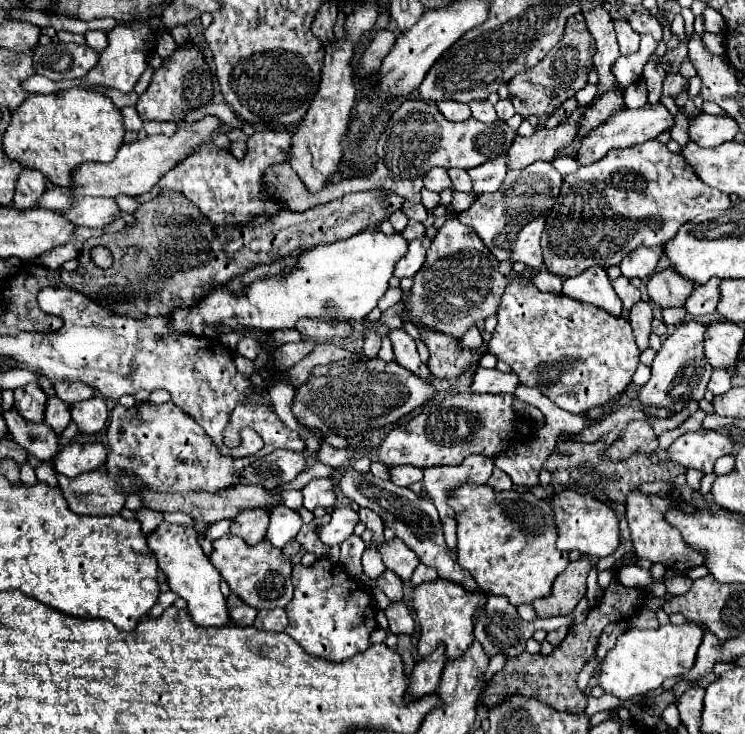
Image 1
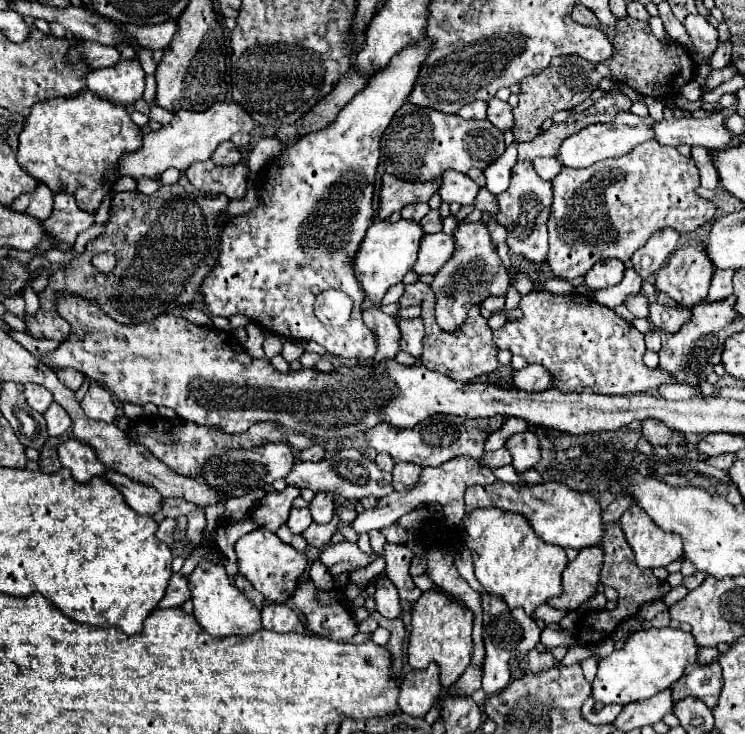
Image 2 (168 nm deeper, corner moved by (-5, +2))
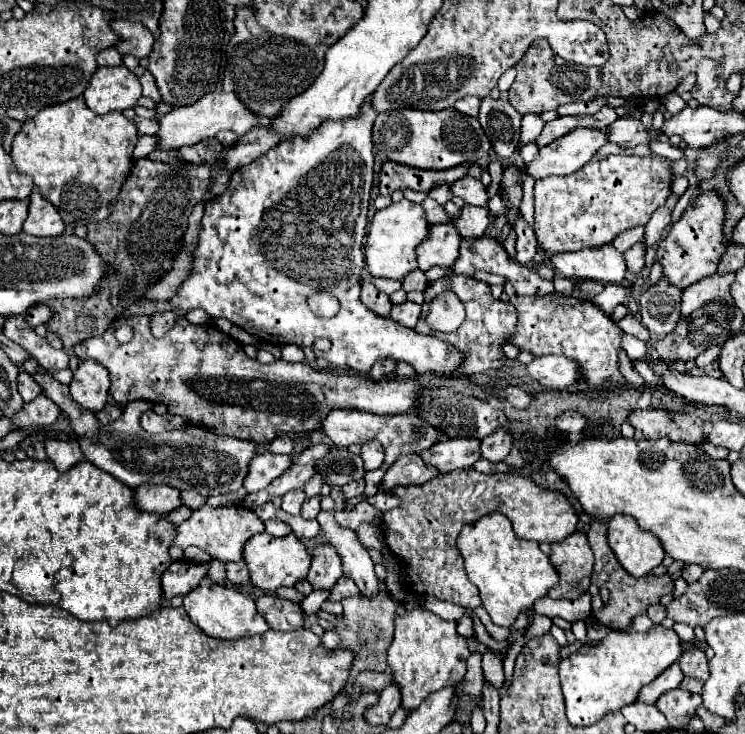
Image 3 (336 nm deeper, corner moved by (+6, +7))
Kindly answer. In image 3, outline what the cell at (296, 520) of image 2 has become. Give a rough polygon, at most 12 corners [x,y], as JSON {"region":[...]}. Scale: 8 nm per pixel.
{"region":[[291,490],[283,496],[283,510],[299,514],[305,500],[303,490]]}

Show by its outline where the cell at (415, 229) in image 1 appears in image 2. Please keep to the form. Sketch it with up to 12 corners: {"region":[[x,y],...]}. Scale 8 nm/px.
{"region":[[430,211],[420,221],[424,233],[442,231],[440,211]]}

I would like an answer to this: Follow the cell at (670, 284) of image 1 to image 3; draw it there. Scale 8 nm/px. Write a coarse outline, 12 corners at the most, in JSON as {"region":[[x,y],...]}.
{"region":[[701,192],[659,242],[677,288],[717,272],[725,200]]}

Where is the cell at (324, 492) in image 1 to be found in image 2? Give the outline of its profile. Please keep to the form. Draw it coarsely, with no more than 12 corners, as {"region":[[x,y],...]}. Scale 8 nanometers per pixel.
{"region":[[320,491],[308,503],[314,523],[330,523],[334,495]]}

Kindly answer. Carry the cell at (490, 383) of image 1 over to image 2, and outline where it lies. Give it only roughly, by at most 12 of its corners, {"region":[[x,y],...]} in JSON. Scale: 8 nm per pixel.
{"region":[[526,365],[512,373],[522,391],[544,391],[552,377],[542,365]]}

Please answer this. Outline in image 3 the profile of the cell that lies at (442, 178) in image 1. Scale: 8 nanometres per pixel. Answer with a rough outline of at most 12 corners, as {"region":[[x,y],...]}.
{"region":[[465,176],[453,182],[453,196],[471,206],[487,206],[487,188]]}

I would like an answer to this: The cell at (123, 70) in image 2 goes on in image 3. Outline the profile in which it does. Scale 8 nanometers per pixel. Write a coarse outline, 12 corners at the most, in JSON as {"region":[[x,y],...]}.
{"region":[[125,66],[97,68],[83,94],[99,116],[133,108],[139,78]]}

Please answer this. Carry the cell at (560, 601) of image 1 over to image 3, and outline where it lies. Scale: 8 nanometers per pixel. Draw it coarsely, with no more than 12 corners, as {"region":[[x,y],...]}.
{"region":[[585,532],[551,544],[559,584],[551,598],[587,592],[593,552]]}

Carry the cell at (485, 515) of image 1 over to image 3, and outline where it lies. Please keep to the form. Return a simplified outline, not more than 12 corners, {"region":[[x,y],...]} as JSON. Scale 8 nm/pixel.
{"region":[[497,512],[457,548],[497,626],[559,582],[539,544]]}

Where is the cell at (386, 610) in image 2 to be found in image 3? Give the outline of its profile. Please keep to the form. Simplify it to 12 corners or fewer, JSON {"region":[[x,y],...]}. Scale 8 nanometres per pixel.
{"region":[[319,512],[321,532],[341,556],[343,576],[375,596],[377,576],[355,530]]}

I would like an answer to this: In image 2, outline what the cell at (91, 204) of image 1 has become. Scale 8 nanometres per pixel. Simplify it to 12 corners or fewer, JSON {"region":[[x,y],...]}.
{"region":[[70,193],[54,195],[42,223],[52,237],[74,243],[94,223],[94,213]]}

